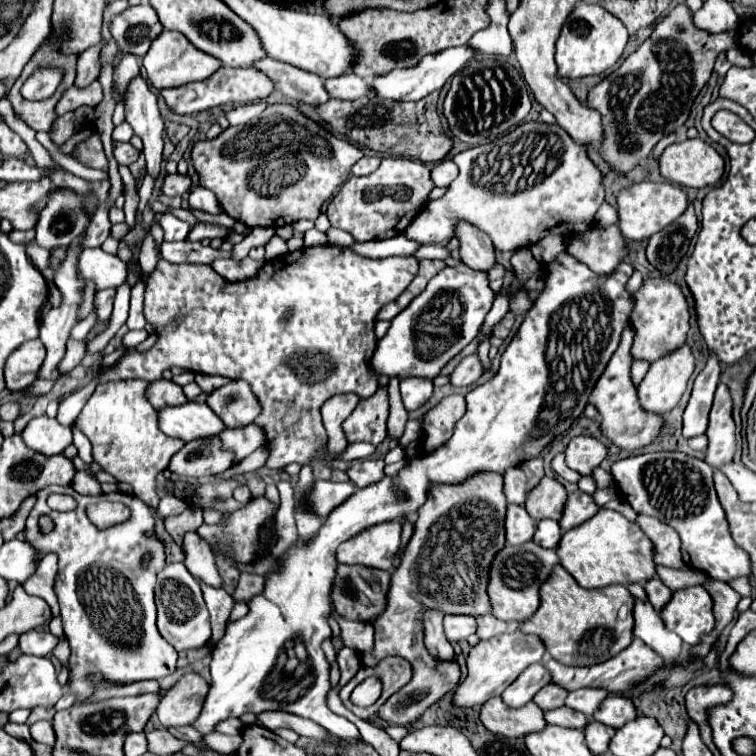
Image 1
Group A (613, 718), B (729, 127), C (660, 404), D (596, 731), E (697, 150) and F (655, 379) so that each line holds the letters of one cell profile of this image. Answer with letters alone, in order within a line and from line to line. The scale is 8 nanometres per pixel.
A
B
C F
D
E

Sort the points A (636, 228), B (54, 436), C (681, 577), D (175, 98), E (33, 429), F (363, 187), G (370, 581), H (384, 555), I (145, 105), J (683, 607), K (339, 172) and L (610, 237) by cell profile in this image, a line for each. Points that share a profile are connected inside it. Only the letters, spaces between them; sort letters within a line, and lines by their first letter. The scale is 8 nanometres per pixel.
A
B E
C
D
F
G
H
I
J
K
L

